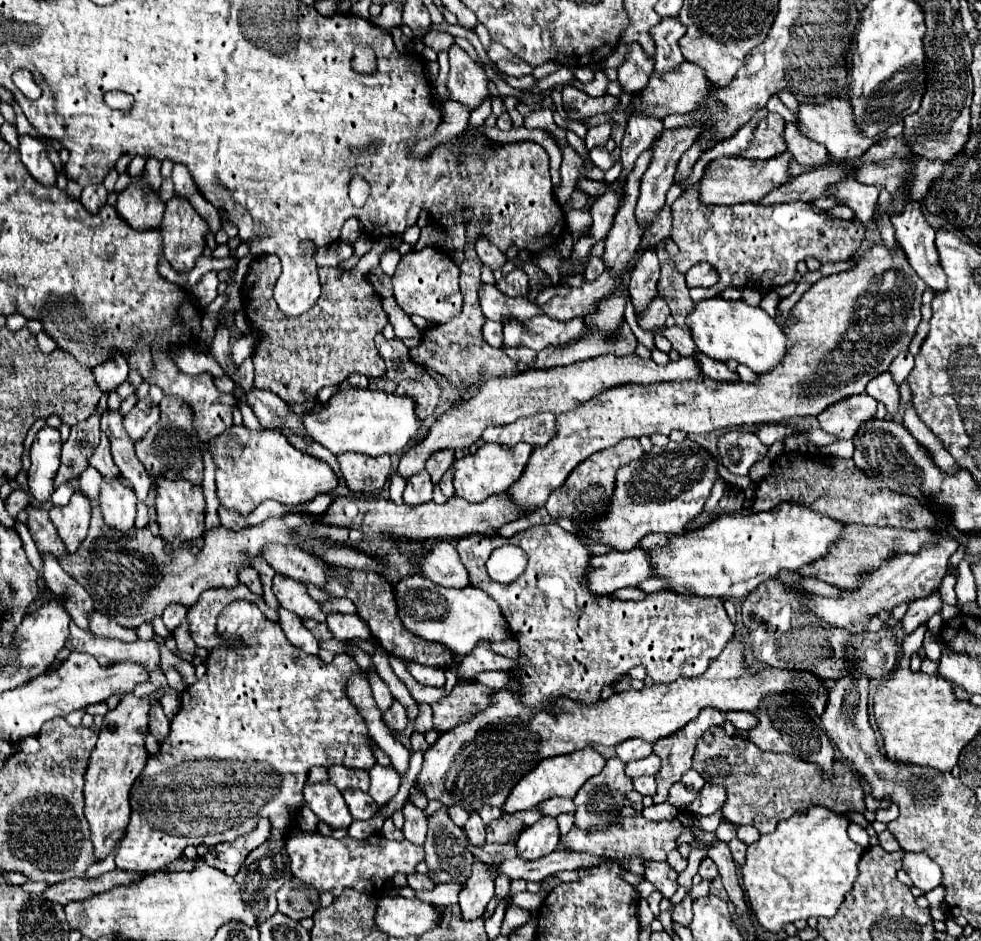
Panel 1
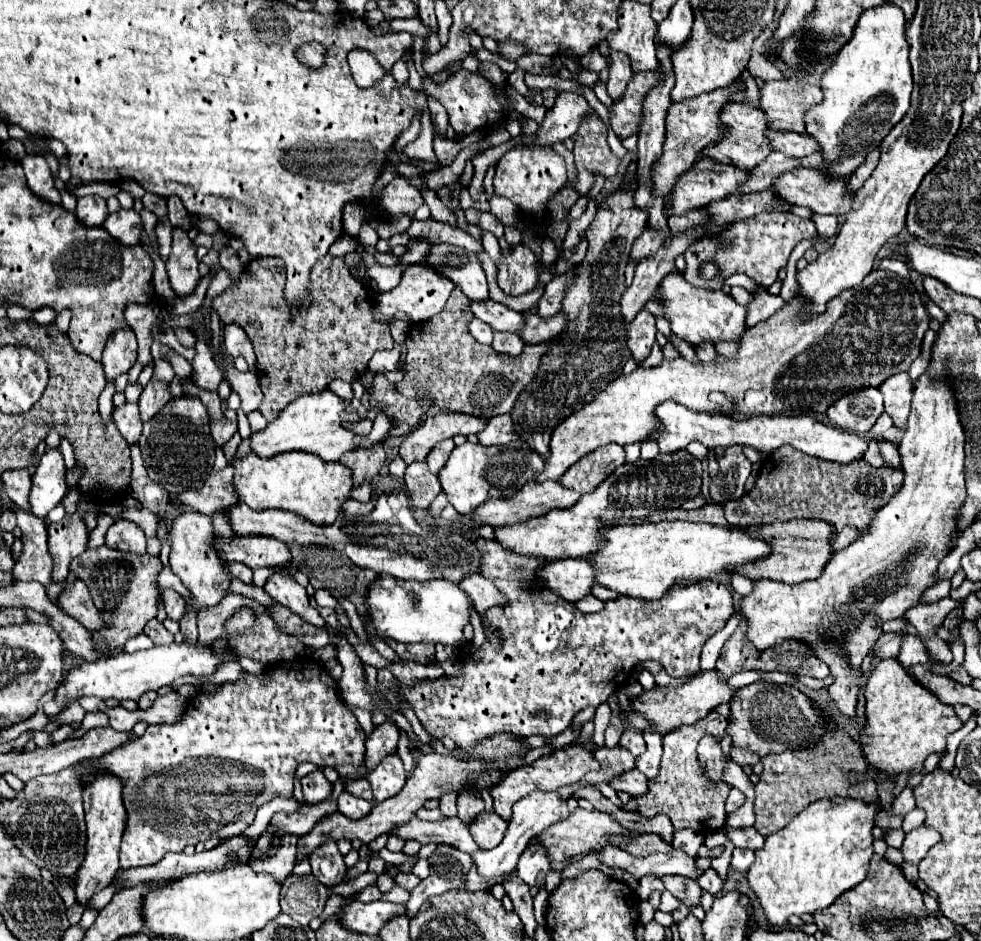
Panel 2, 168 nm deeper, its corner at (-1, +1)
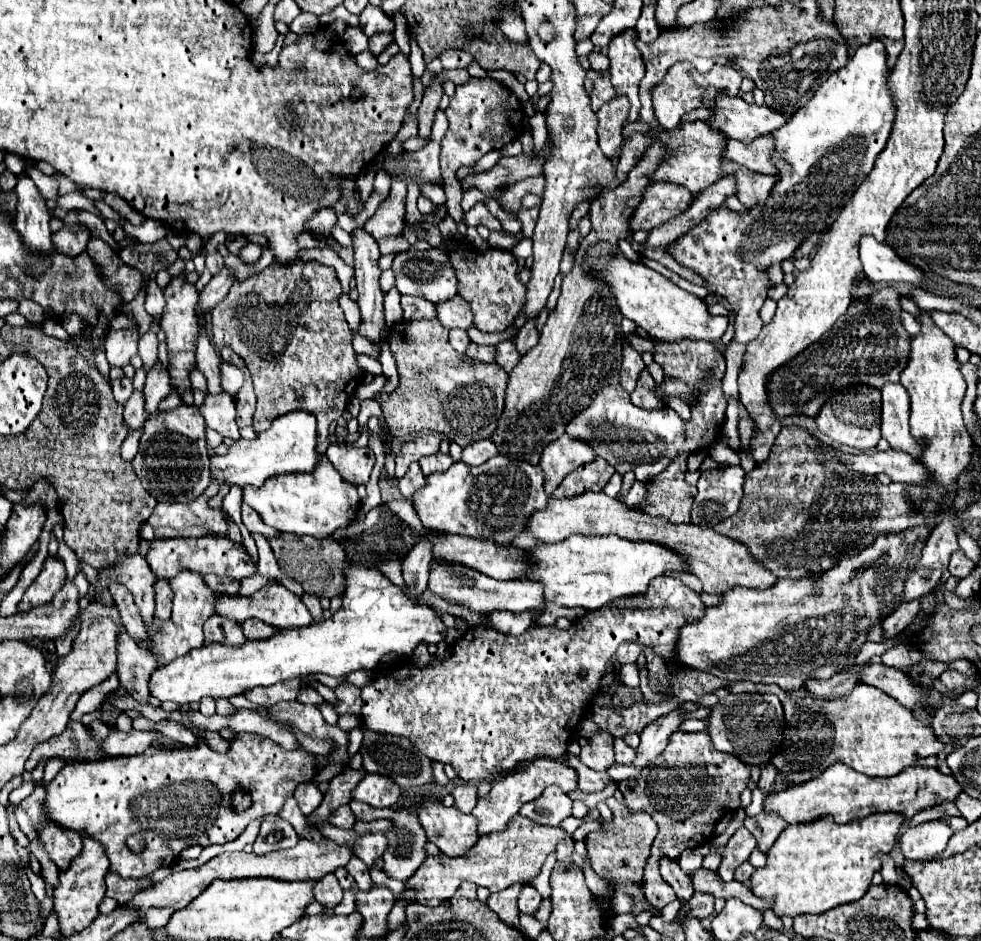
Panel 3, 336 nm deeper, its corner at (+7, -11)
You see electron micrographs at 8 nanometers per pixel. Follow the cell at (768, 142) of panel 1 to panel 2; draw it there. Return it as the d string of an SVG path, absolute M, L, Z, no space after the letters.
M748 102L726 104L726 108L722 108L720 112L720 124L724 124L724 136L716 144L710 144L710 148L700 152L698 160L712 158L712 160L718 160L720 164L734 164L736 168L750 170L770 154L770 142L764 136L766 116L758 108L750 106Z

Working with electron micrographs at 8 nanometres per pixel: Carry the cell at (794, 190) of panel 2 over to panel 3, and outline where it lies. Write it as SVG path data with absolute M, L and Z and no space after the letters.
M726 162L724 164L724 176L726 174L734 174L738 178L738 188L736 188L736 196L738 200L746 206L760 206L768 200L774 184L778 182L778 176L768 176L768 174L758 174L758 172L750 172L738 164Z

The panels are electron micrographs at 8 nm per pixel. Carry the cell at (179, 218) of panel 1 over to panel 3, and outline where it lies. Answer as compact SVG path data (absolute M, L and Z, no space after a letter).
M182 272L178 276L172 276L168 286L164 288L164 298L166 298L166 308L164 308L160 326L166 332L166 344L168 344L168 354L170 354L172 386L176 390L184 390L184 388L190 386L188 372L194 368L194 340L198 336L198 320L196 320L198 290L194 288L194 284L190 284L184 278L184 272Z

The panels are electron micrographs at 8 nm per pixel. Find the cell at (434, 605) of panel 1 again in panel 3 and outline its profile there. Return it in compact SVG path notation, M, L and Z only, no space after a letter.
M348 564L344 570L346 574L346 594L342 600L342 606L332 618L312 622L306 628L294 628L294 630L278 630L276 636L260 642L248 640L242 646L226 646L226 644L208 644L196 650L190 650L186 656L180 656L164 666L154 668L148 680L150 696L164 702L172 700L176 704L190 704L198 702L204 696L212 698L228 698L234 694L242 694L254 686L272 686L280 680L290 680L290 678L300 678L306 674L330 674L330 676L346 676L354 670L366 668L374 670L382 656L396 652L400 656L410 656L418 644L438 644L446 638L446 626L436 616L436 612L422 604L410 600L400 586L392 584L380 570L372 568L358 568L356 564Z

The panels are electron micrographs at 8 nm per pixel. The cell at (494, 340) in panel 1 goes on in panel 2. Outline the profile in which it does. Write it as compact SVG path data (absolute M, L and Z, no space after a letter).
M472 320L470 322L470 334L480 342L480 344L490 344L492 342L492 328L488 324L482 324L482 320Z

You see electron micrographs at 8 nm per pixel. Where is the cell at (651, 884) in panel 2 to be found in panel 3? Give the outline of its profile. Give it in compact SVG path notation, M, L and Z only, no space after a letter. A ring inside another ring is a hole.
M674 732L666 750L654 760L654 764L650 764L650 768L646 768L646 774L638 776L638 780L626 780L618 784L626 806L632 812L650 814L660 828L652 846L652 856L644 870L644 894L652 906L664 908L676 900L672 886L658 874L660 854L678 860L684 850L708 844L714 836L716 822L724 814L740 808L740 794L748 782L750 768L736 756L718 752L706 732ZM684 782L688 788L680 788ZM700 824L708 826L702 828Z

